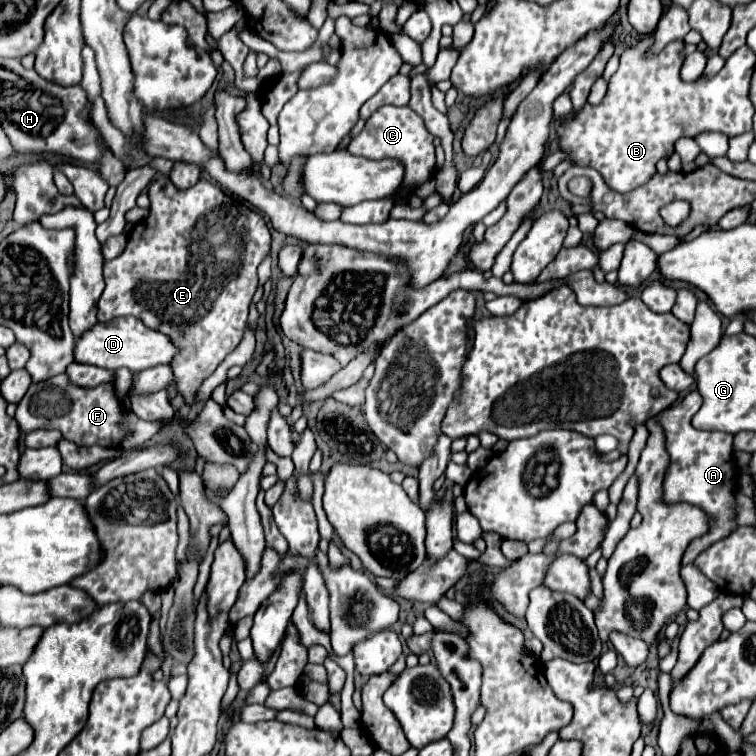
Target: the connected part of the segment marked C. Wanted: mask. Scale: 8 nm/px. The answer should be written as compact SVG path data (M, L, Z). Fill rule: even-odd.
M382 106L378 108L366 122L364 130L348 144L348 150L358 156L366 156L370 160L384 160L394 158L400 160L406 168L404 182L398 190L406 186L420 186L428 182L436 172L436 156L434 156L434 136L424 128L422 118L412 112L408 106Z

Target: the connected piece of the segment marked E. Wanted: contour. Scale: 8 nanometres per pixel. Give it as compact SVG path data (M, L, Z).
M158 176L152 180L152 184L148 186L148 198L150 198L150 216L142 222L138 222L134 226L134 230L128 234L128 246L126 250L114 258L114 260L108 260L104 262L104 282L106 282L106 288L98 300L98 312L96 312L96 318L98 322L110 322L112 318L118 318L118 316L136 316L140 318L148 328L152 330L158 330L166 336L172 336L172 342L174 346L178 346L178 354L174 356L174 362L170 362L172 366L172 372L174 372L174 378L178 382L178 392L180 396L184 398L186 404L192 404L196 400L196 394L198 394L198 388L200 384L218 368L218 364L238 346L238 342L242 340L244 336L244 328L246 328L246 318L248 318L248 306L252 302L252 296L258 288L258 276L256 276L256 268L260 266L260 262L266 258L266 254L270 252L270 230L266 226L266 222L262 220L260 214L256 214L254 210L246 208L244 204L232 200L230 196L226 196L216 184L208 182L206 178L200 178L200 182L188 190L178 190L168 176Z

